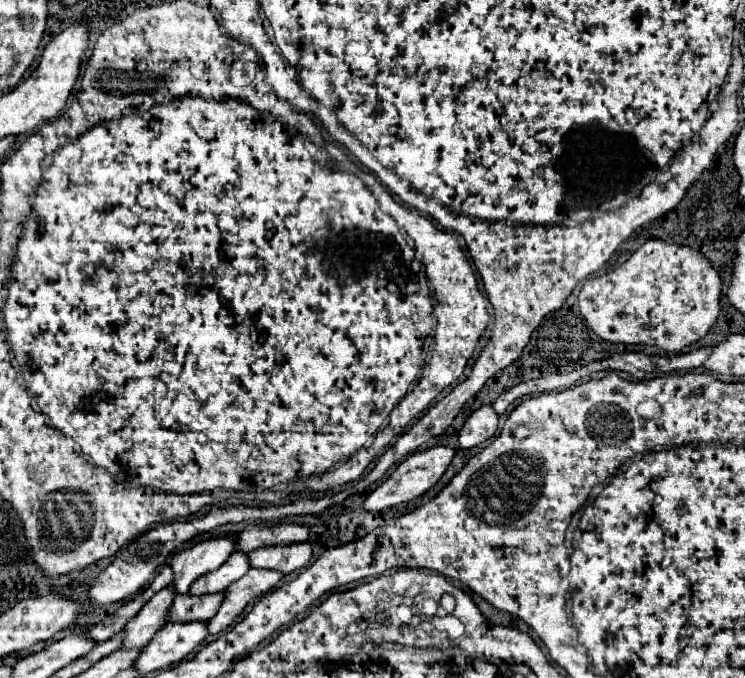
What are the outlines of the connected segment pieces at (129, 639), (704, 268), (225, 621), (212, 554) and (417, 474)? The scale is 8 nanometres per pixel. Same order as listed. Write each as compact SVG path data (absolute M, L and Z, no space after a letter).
M170 587L158 591L138 611L138 615L126 623L126 637L122 647L130 649L130 647L144 647L146 643L150 643L150 639L160 631L160 627L168 623L170 603L174 603L174 597L176 595L174 591L170 591Z
M648 239L640 249L636 249L630 259L618 265L614 271L588 279L580 289L580 313L592 331L604 341L626 343L626 345L656 345L668 353L678 353L686 345L702 339L710 327L716 323L720 313L720 289L722 279L718 269L700 251L668 243L666 239Z
M250 569L242 579L232 583L226 589L226 599L218 613L210 619L210 635L222 633L228 629L234 619L244 611L244 607L254 601L256 597L268 593L274 589L274 585L282 579L284 575L280 571L270 571L270 569Z
M238 533L224 535L224 537L210 537L210 539L198 541L196 545L192 545L192 547L188 547L188 549L178 551L178 553L172 557L172 561L170 561L170 565L172 565L172 569L174 569L174 587L176 587L176 591L178 591L178 593L186 593L188 587L190 587L190 583L192 583L194 579L198 579L200 575L204 575L204 573L208 573L208 571L218 569L218 567L230 557L230 553L234 551L234 535L238 535Z
M436 445L436 447L430 447L430 449L418 451L418 453L412 453L406 461L402 461L402 463L392 471L392 475L390 475L384 483L380 483L380 485L366 497L366 501L362 503L362 509L364 509L364 511L384 511L384 509L394 507L394 505L398 505L398 503L412 501L414 497L420 497L422 493L426 493L426 491L442 477L442 473L448 469L452 457L454 457L454 449L444 447L444 445Z

